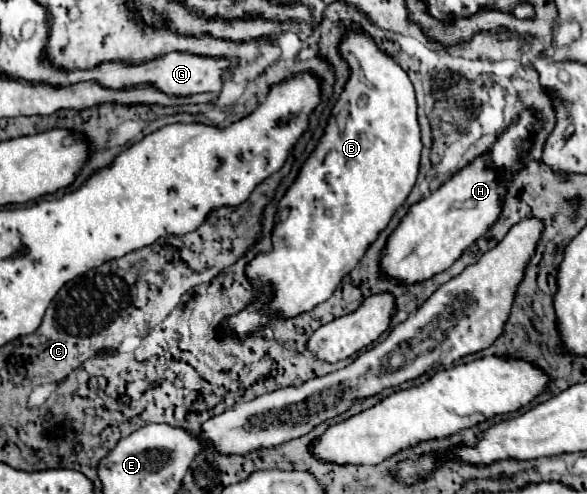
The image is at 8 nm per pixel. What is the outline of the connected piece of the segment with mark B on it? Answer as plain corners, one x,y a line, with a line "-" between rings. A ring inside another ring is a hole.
360,25
350,27
346,39
340,43
340,53
350,63
352,75
336,107
332,109
328,127
318,147
308,157
294,185
286,191
278,205
280,213
272,235
274,249
270,253
256,255
256,259
248,265
248,277
256,291
256,301
222,323
222,327
234,329
240,337
246,337
256,329
268,337
264,321
268,321
270,309
282,311
284,317
294,317
326,301
336,291
338,283
358,265
366,249
376,241
378,233
390,223
392,215
404,205
416,183
422,143
416,119
414,87
406,71
392,57
380,51
370,35
360,29

